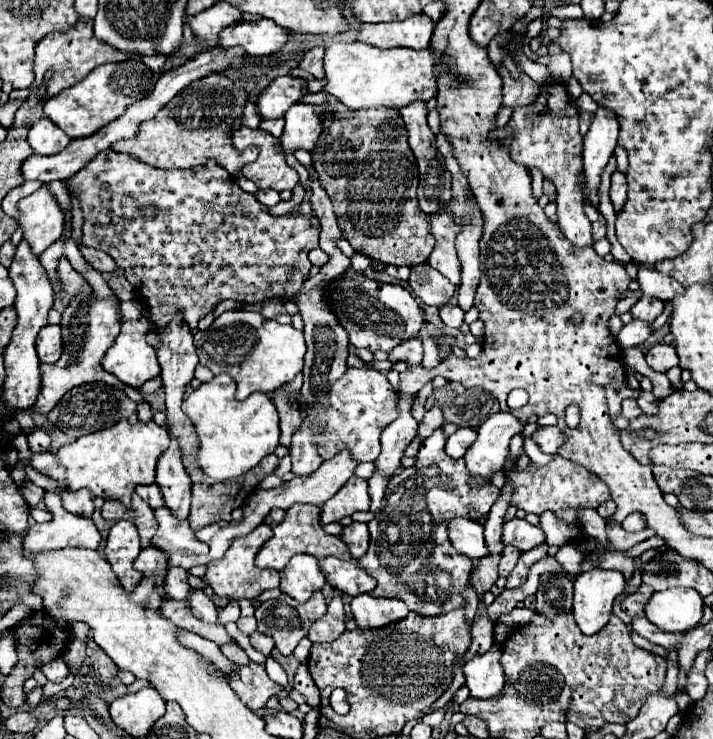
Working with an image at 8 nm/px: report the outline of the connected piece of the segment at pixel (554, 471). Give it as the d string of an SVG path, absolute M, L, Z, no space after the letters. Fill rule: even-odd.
M554 455L552 461L544 467L534 467L534 465L528 465L526 469L514 467L514 469L506 471L506 477L512 485L510 505L514 505L516 509L522 509L526 513L534 513L534 515L552 511L558 519L566 521L568 525L580 525L580 521L578 521L580 509L588 509L588 507L596 509L598 505L602 505L604 501L610 499L610 491L604 485L604 481L600 481L594 473L590 473L582 465L576 465L574 461L568 461L558 455Z

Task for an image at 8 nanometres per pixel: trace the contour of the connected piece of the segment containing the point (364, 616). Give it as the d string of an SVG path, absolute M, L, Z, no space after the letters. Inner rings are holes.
M372 595L352 599L352 617L360 629L380 629L394 621L402 621L408 613L404 601L398 599L376 599Z

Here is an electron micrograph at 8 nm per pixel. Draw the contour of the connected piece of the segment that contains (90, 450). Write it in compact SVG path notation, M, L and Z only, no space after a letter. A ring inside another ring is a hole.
M124 419L110 429L84 435L78 441L62 447L58 451L58 459L66 467L70 491L78 491L86 487L94 493L94 497L118 499L128 507L130 497L138 485L154 483L158 457L160 453L164 453L164 449L168 449L168 445L170 445L168 431L156 425L154 421L128 423Z

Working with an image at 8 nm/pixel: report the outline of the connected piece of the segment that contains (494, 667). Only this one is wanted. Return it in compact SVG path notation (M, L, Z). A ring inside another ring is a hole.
M492 645L492 649L484 655L472 657L464 665L466 685L470 689L470 695L476 699L490 699L496 697L496 693L504 687L504 671L500 665L500 647Z

